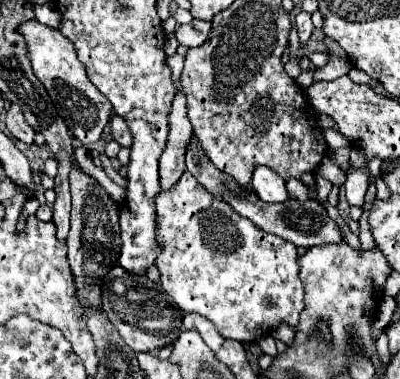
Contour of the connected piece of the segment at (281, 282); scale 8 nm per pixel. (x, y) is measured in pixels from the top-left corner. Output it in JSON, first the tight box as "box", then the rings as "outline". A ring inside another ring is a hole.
{"box":[155,171,303,343],"outline":[[[189,171],[181,175],[173,189],[159,193],[155,209],[159,217],[159,245],[163,245],[163,253],[159,253],[155,267],[159,269],[163,289],[185,313],[207,317],[225,339],[241,343],[255,343],[273,333],[281,323],[295,329],[299,313],[303,311],[303,283],[297,275],[299,263],[295,245],[257,229],[257,225],[235,213],[223,199],[213,197],[205,187],[201,187]]]}

